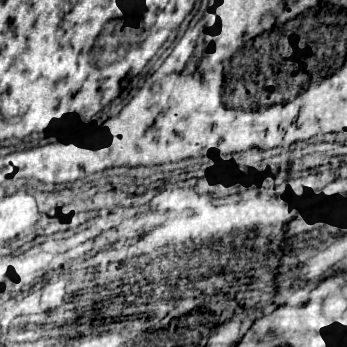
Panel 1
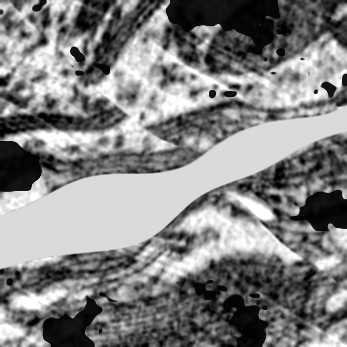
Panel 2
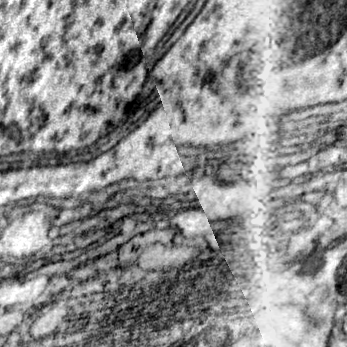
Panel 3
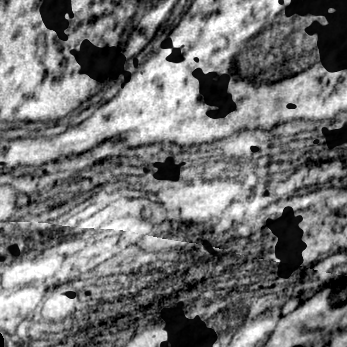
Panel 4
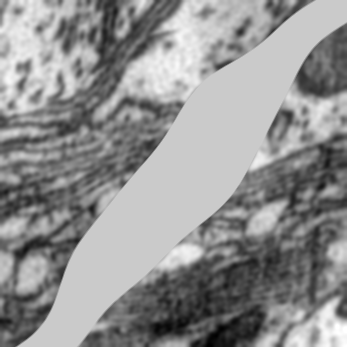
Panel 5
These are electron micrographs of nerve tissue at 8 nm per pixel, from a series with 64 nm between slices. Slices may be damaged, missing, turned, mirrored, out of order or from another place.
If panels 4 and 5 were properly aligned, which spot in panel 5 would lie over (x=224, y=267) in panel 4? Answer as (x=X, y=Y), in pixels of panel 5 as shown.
(x=237, y=279)

